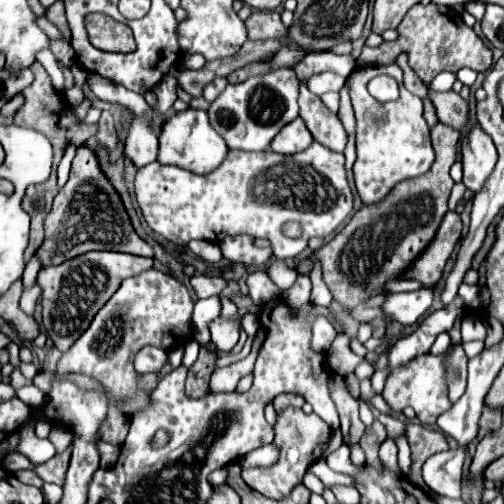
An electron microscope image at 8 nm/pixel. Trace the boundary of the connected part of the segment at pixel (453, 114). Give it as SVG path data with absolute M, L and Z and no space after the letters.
M430 92L430 98L436 106L436 114L442 124L454 128L454 130L464 130L468 124L468 104L456 94L456 92Z

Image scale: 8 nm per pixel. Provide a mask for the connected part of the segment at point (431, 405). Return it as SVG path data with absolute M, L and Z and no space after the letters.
M452 346L438 356L434 356L430 352L420 354L420 356L412 358L410 362L392 368L388 378L386 378L384 390L382 390L382 396L384 396L386 404L394 412L402 412L404 408L410 406L410 408L414 408L416 418L422 424L432 426L436 422L436 418L452 406L452 402L448 400L448 386L446 386L446 378L444 378L446 376L446 360L448 360L450 350L452 350Z

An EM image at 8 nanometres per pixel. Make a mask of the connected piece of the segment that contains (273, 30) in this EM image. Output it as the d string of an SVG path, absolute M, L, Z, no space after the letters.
M276 10L252 12L246 24L248 24L250 40L268 40L268 38L282 36L286 32L286 26L282 24L280 14Z

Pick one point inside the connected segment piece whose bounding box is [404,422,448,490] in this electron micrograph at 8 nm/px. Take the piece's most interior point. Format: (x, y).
(424, 442)

